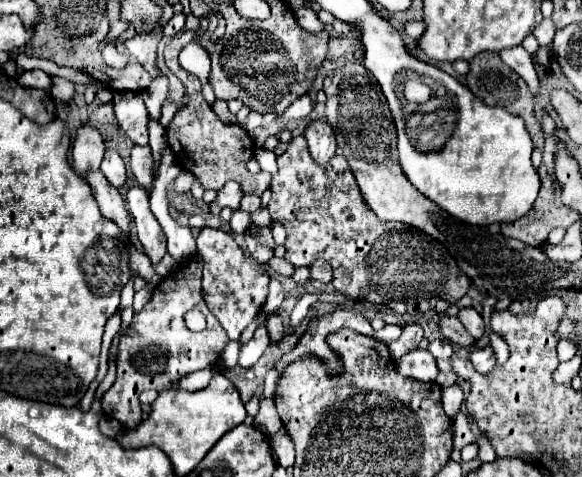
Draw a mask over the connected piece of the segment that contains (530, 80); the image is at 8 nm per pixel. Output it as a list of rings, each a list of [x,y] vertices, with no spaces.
[[[517,46],[517,48],[503,50],[499,56],[501,56],[501,60],[505,64],[509,64],[527,82],[531,94],[533,96],[539,96],[541,84],[539,84],[539,76],[537,76],[537,70],[535,70],[535,64],[533,64],[531,54],[527,54],[527,50],[523,46]]]

